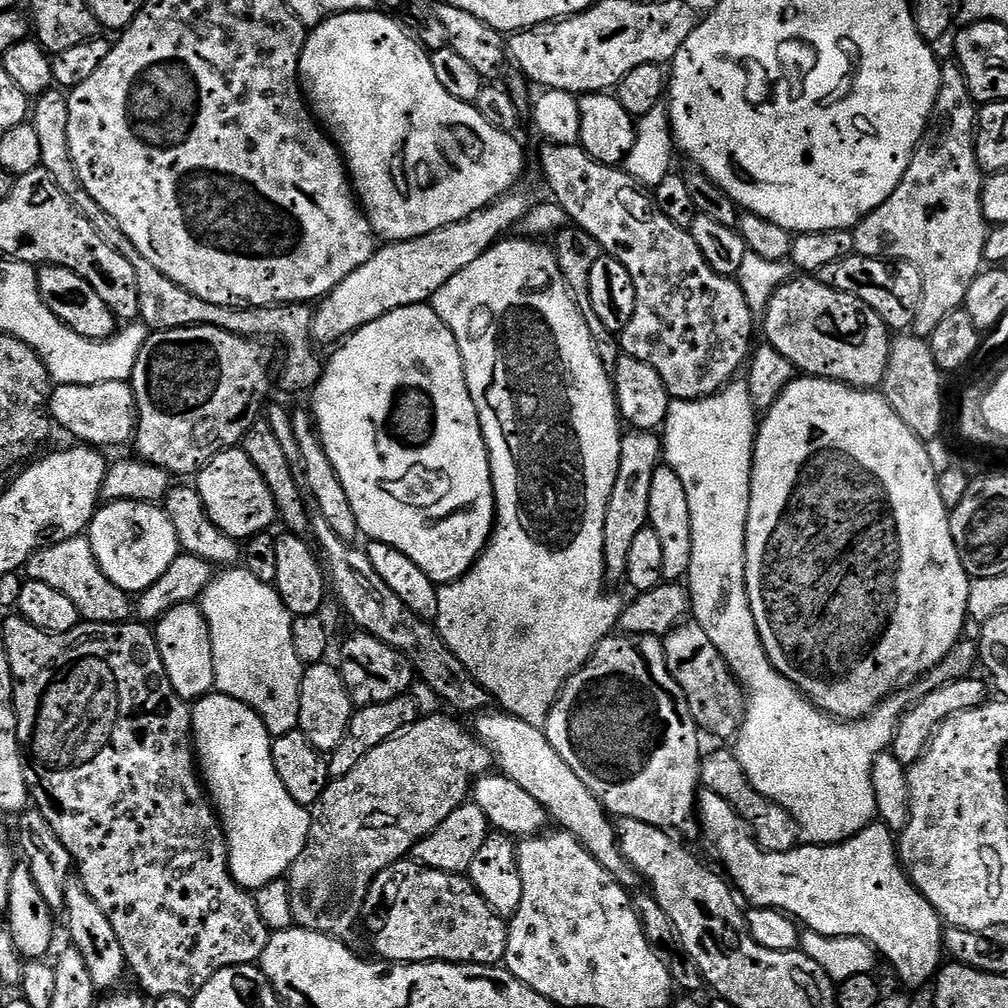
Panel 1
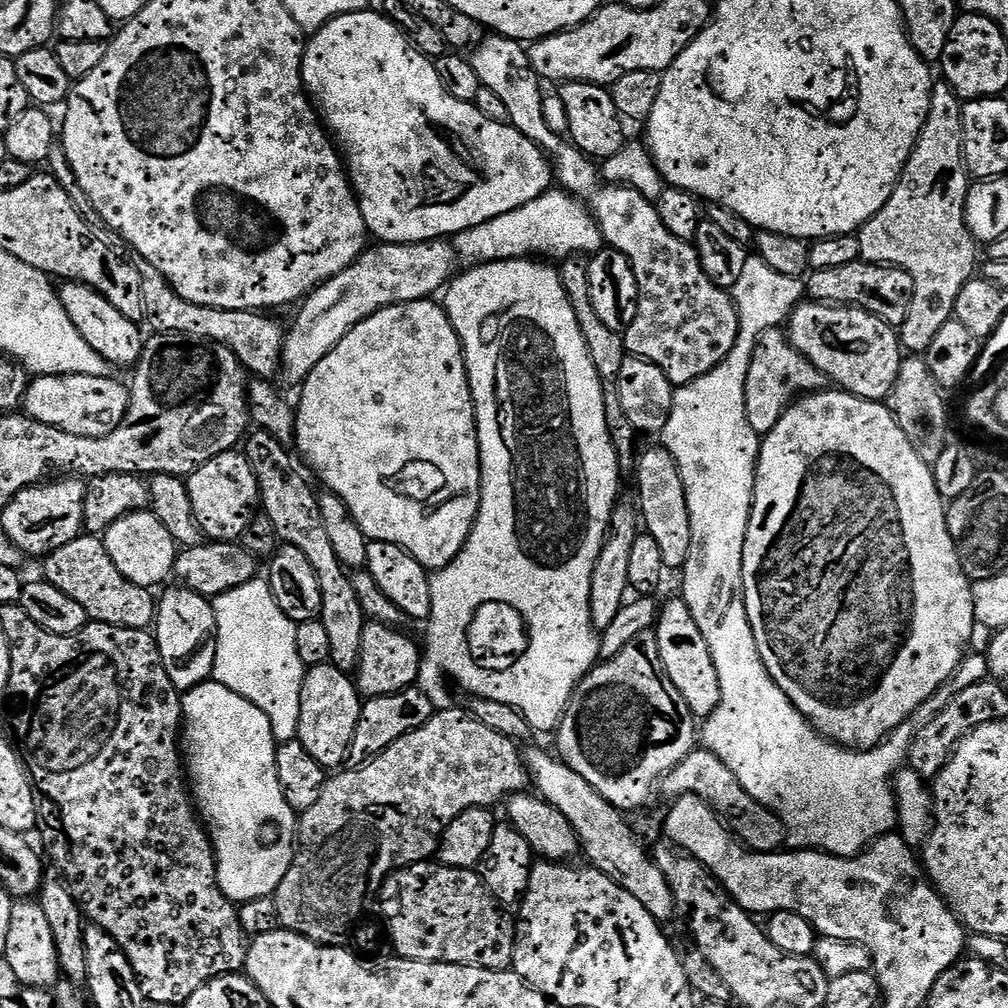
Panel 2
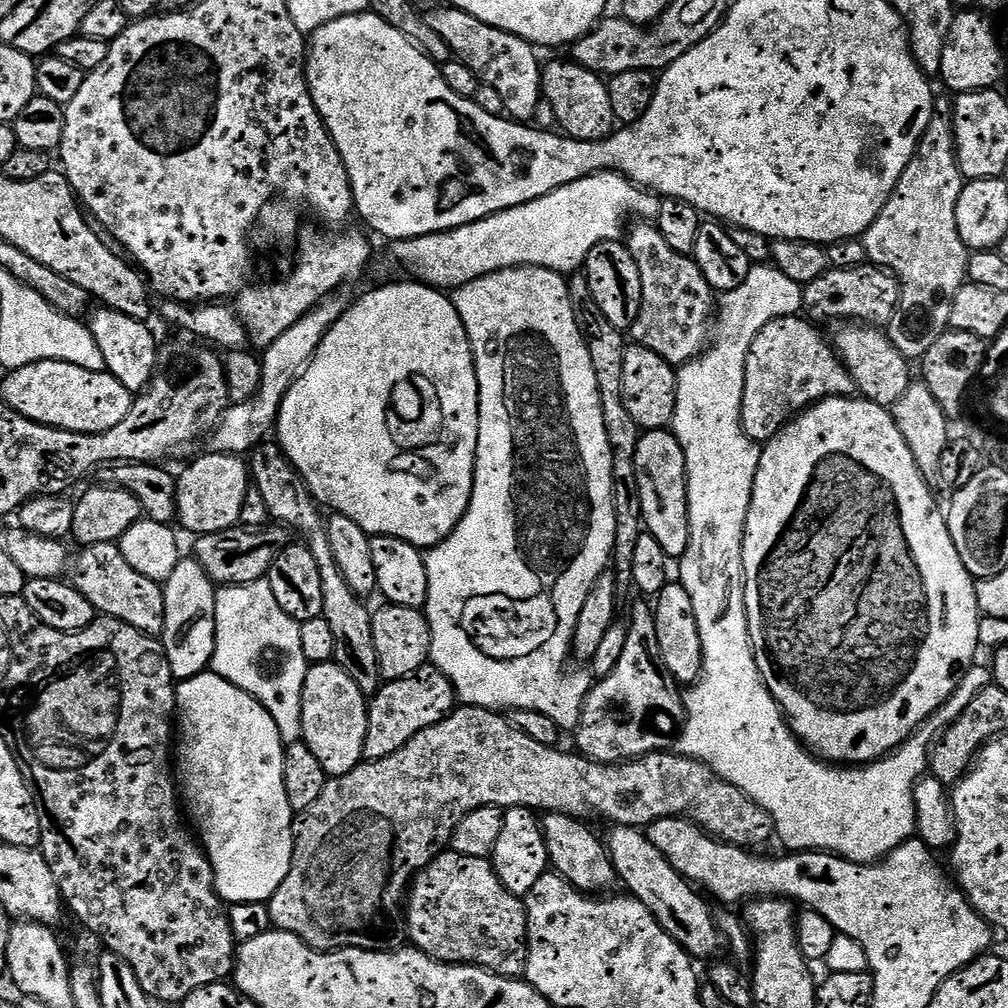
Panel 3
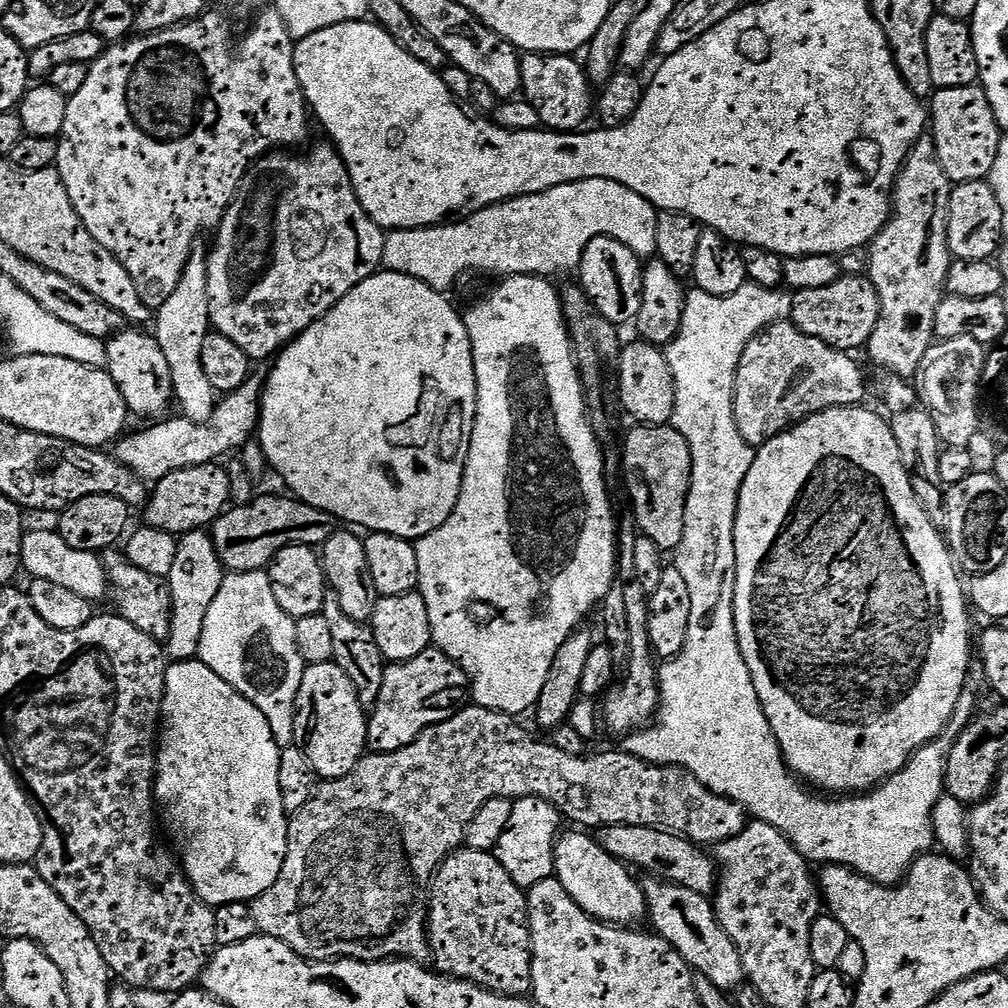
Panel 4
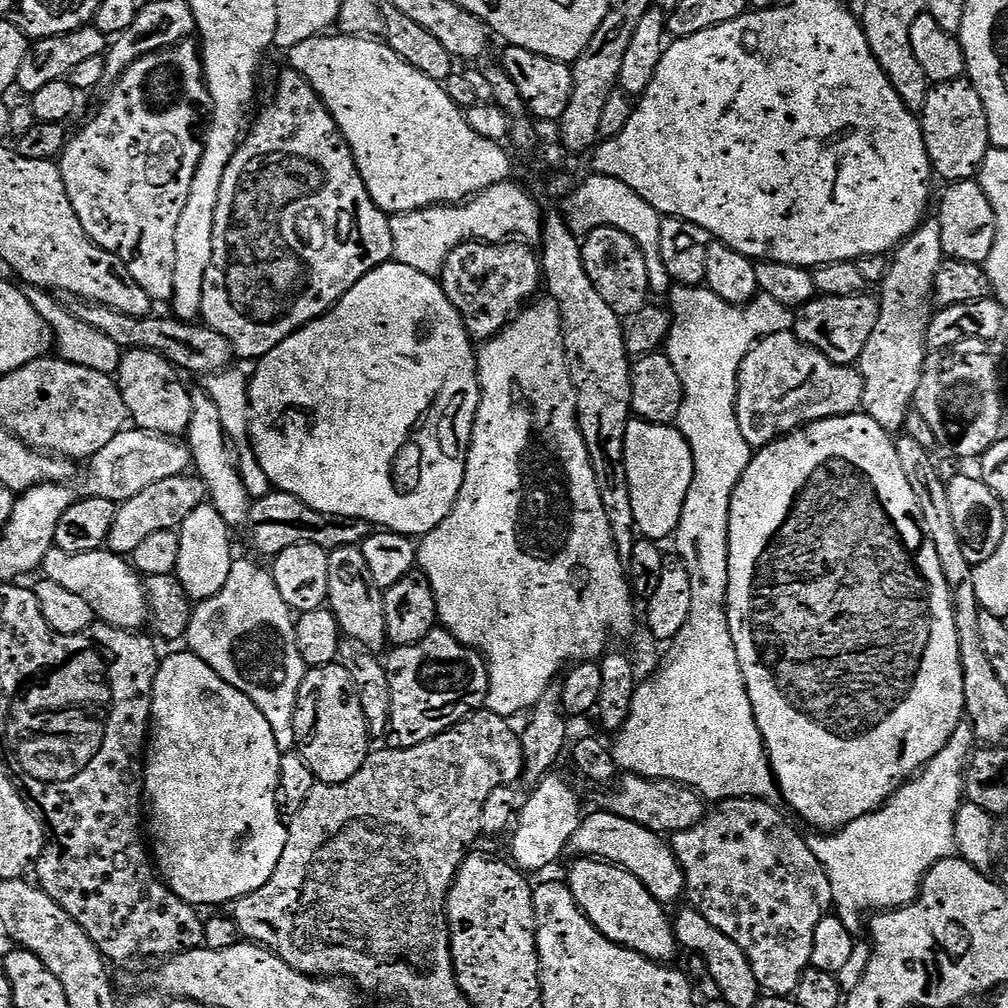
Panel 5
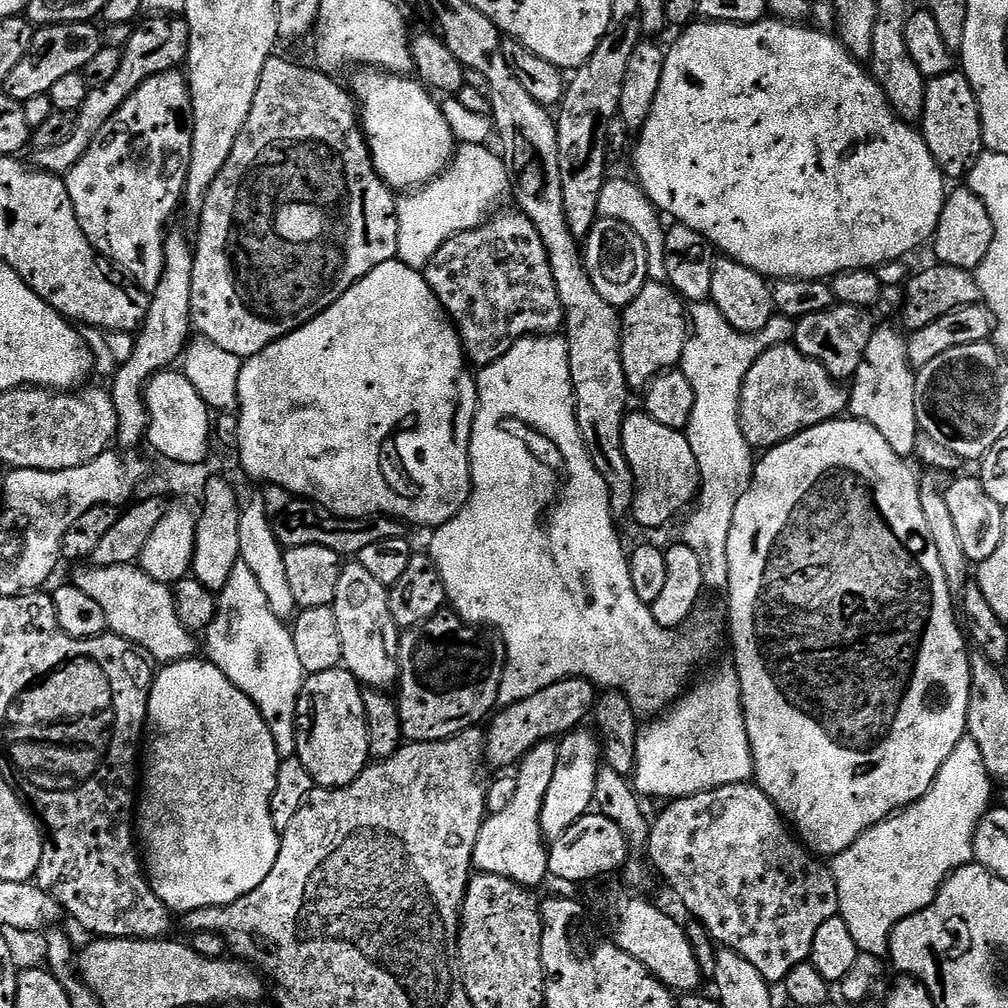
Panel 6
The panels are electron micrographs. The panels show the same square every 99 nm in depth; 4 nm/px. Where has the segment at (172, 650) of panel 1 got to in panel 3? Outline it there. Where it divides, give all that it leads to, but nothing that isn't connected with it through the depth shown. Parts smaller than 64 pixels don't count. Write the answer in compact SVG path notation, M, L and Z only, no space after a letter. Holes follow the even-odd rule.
M182 558L174 566L174 574L163 581L166 614L164 615L164 653L177 681L194 678L212 663L216 649L216 594L217 585L202 570L195 558Z

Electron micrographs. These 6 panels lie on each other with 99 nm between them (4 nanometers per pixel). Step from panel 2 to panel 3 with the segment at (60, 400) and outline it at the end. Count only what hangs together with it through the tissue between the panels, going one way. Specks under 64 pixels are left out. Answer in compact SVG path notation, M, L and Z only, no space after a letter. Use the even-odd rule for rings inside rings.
M43 360L42 362L34 362L30 366L11 369L5 376L8 377L4 380L2 399L14 411L39 424L71 432L94 434L118 426L118 422L122 422L122 418L126 418L126 414L130 414L130 406L134 399L133 393L128 392L126 386L122 386L122 382L118 382L118 378L114 378L106 370L103 372L82 370L82 366L74 366L70 362Z

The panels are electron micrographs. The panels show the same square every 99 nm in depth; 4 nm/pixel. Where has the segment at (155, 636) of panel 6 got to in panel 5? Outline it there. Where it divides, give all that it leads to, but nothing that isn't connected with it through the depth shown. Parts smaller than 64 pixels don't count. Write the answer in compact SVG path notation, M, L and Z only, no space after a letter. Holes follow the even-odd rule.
M53 547L42 565L43 575L50 582L58 582L65 590L79 594L94 610L97 621L115 628L140 630L150 620L148 594L145 581L139 572L123 556L101 550L90 554L66 554L60 548Z

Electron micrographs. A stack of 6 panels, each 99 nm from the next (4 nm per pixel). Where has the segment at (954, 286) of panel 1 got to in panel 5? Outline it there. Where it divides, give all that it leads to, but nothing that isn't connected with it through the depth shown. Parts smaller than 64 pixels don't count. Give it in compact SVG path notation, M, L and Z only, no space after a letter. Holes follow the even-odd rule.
M939 223L921 224L913 236L895 249L891 259L891 273L878 292L878 326L874 326L870 342L866 342L858 367L864 379L863 411L890 434L900 434L905 431L907 416L930 355L928 327L934 315L936 275L946 259Z

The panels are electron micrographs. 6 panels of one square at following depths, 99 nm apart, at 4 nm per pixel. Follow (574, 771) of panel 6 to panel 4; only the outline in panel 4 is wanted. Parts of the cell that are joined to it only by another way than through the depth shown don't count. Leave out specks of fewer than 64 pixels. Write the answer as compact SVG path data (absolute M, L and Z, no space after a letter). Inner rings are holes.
M524 796L515 801L510 814L510 826L498 842L494 855L506 868L506 874L522 889L534 887L538 882L553 879L556 870L556 842L561 835L562 817L550 802L540 796Z

